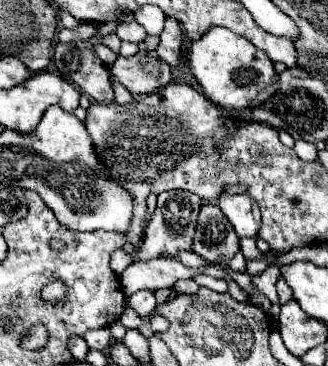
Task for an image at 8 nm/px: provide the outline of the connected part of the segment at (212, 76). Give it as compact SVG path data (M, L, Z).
M214 26L200 40L192 42L184 52L184 62L202 88L202 94L224 110L254 108L268 100L278 90L278 74L266 56L246 38Z

